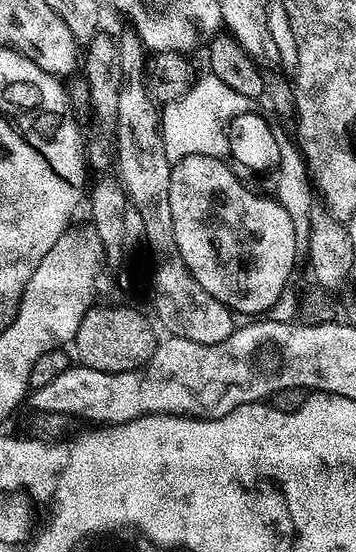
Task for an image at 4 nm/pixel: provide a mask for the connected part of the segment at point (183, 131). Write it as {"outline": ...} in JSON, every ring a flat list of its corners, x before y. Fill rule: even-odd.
{"outline":[[204,74,182,98,163,105,160,113,160,132,165,144,166,158,175,162,187,156,229,155,228,126,238,115,253,111,254,100,238,94,211,74]]}

